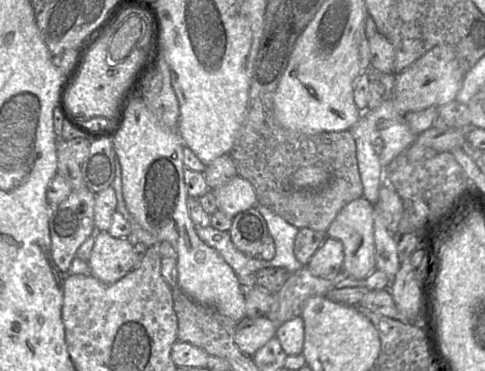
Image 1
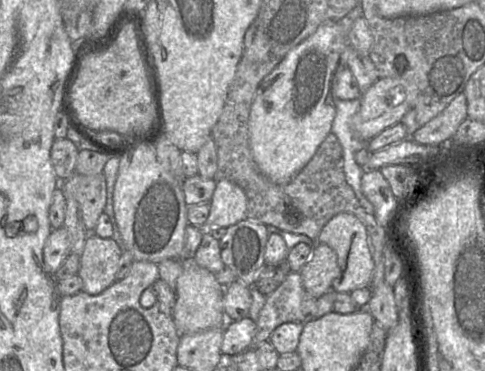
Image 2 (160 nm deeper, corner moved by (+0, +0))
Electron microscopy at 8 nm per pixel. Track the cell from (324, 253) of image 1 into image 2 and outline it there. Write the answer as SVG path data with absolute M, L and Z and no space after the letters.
M316 243L299 273L306 293L312 298L320 298L331 290L333 280L339 275L335 251L326 244Z

